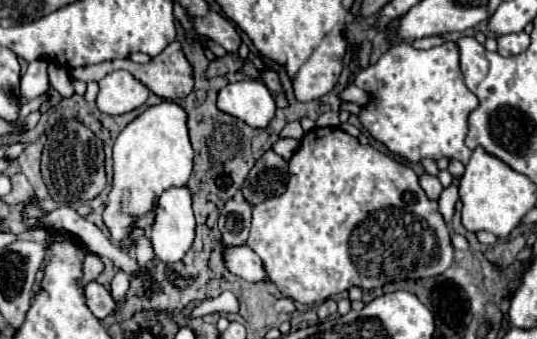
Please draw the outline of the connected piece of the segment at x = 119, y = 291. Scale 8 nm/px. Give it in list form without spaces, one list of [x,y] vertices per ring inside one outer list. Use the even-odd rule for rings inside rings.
[[[117,272],[113,278],[113,284],[111,284],[111,296],[115,300],[121,300],[125,296],[127,288],[129,288],[129,276],[125,272]]]

